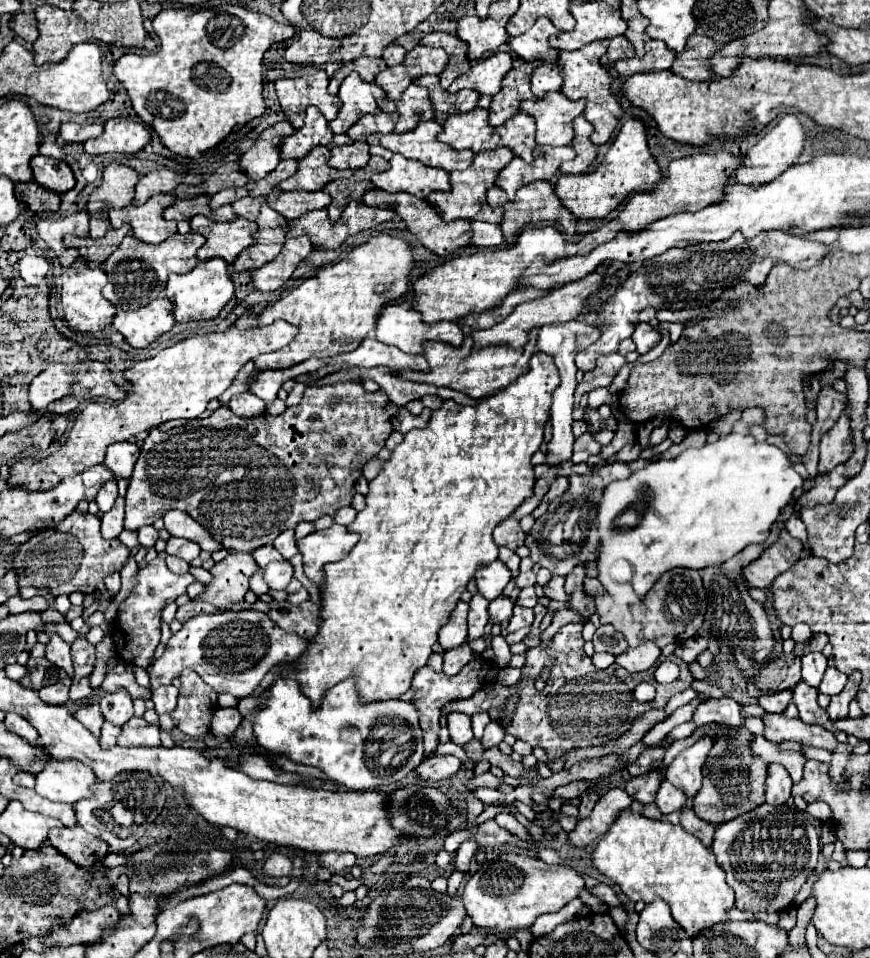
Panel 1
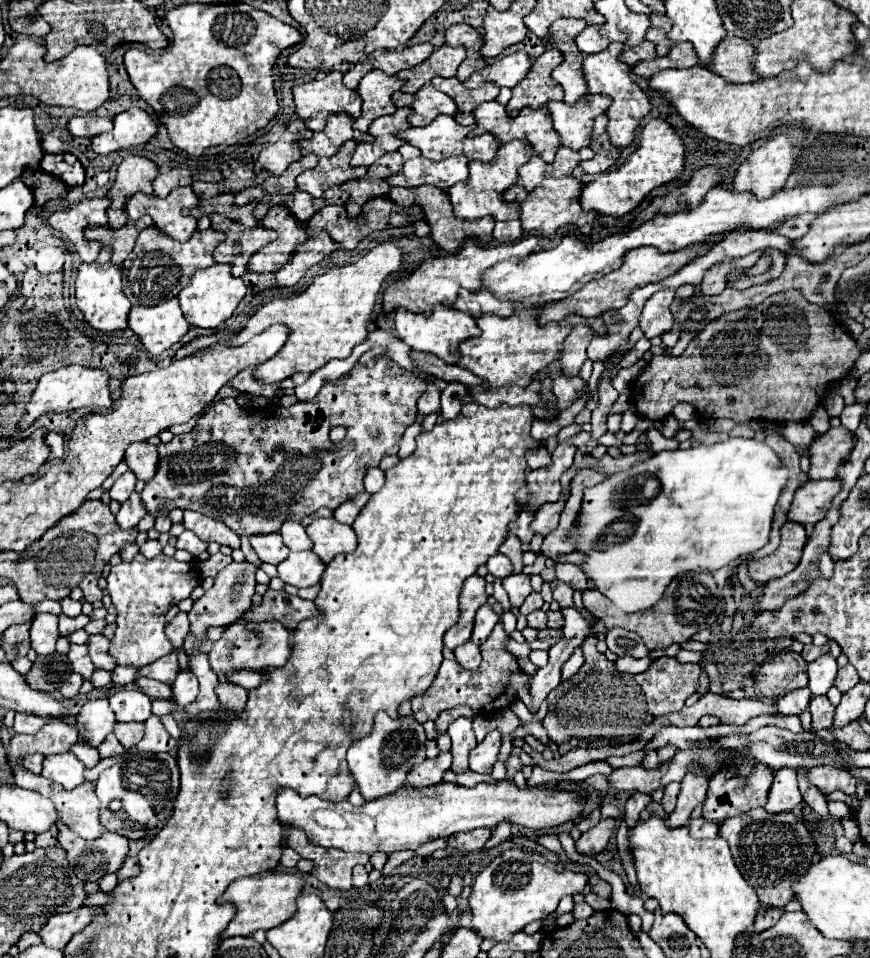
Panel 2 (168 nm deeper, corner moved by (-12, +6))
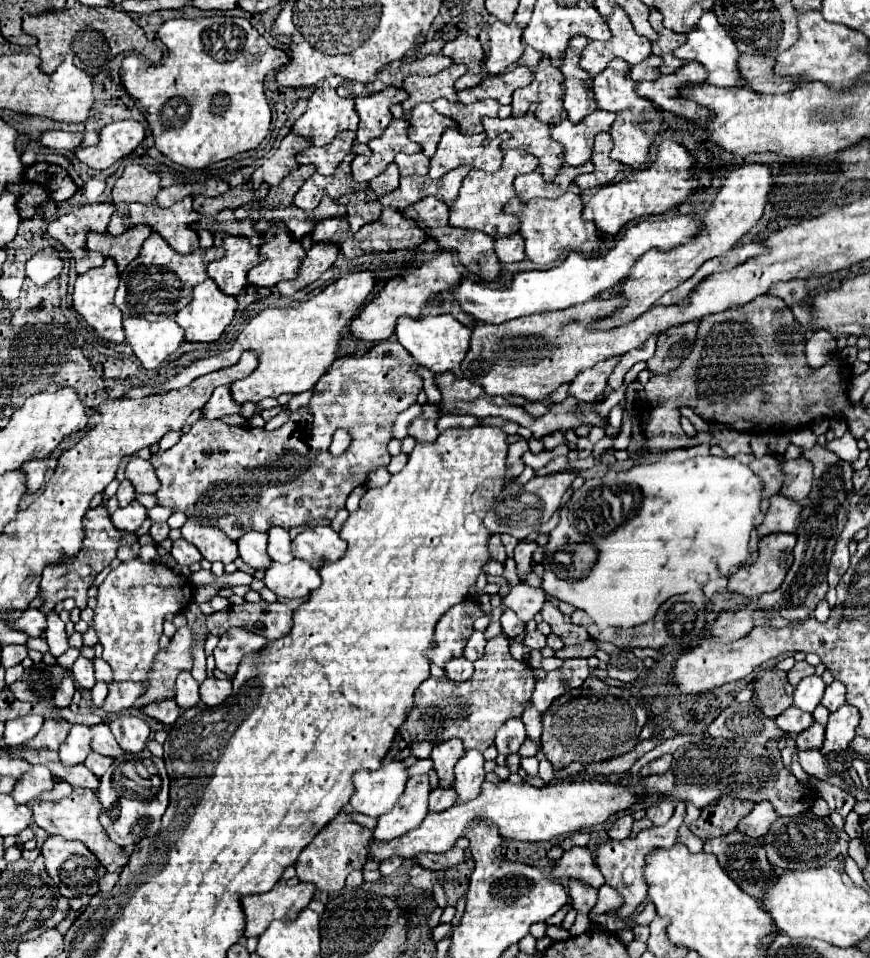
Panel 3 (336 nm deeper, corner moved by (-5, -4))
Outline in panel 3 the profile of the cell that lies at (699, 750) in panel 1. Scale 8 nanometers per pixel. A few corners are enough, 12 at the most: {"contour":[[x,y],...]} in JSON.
{"contour":[[674,816],[636,838],[596,844],[594,864],[624,900],[630,918],[648,896],[646,856],[672,848],[684,820]]}

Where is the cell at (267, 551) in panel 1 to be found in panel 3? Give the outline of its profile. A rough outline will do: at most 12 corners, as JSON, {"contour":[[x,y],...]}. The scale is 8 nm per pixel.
{"contour":[[246,532],[238,540],[240,558],[254,566],[270,566],[268,534]]}

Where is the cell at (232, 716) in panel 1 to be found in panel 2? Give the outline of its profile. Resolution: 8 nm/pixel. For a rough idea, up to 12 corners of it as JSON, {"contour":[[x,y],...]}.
{"contour":[[219,684],[217,696],[225,710],[243,712],[247,690]]}

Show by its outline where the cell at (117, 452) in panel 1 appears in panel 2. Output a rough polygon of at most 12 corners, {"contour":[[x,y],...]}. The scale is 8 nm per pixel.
{"contour":[[133,442],[125,452],[129,470],[143,482],[157,470],[157,448]]}

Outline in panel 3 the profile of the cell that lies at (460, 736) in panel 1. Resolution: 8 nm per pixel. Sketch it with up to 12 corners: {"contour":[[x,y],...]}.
{"contour":[[458,738],[436,744],[430,760],[440,788],[454,782],[454,766],[464,754]]}

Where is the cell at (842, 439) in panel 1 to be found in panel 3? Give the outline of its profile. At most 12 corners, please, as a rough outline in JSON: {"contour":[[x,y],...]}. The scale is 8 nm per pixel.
{"contour":[[804,458],[782,462],[780,494],[804,500],[814,482]]}

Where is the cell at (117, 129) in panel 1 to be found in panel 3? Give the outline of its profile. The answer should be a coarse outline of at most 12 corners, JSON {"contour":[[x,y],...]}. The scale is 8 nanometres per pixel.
{"contour":[[136,120],[112,122],[96,146],[78,146],[80,162],[110,168],[144,140]]}

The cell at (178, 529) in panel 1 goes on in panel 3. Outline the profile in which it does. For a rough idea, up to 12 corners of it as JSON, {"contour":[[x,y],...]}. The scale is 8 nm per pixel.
{"contour":[[188,520],[182,538],[208,562],[238,558],[236,542],[222,530]]}

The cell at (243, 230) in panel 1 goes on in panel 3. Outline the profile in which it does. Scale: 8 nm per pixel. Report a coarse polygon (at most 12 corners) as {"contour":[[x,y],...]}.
{"contour":[[214,234],[226,250],[208,264],[208,276],[238,296],[246,274],[260,262],[258,248],[242,236]]}

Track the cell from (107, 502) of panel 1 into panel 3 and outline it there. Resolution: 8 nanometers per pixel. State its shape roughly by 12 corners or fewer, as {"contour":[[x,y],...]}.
{"contour":[[130,480],[120,482],[116,498],[120,506],[136,500]]}

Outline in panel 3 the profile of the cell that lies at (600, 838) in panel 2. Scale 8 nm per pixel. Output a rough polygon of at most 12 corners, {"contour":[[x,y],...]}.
{"contour":[[574,846],[552,866],[554,880],[604,884],[588,848]]}

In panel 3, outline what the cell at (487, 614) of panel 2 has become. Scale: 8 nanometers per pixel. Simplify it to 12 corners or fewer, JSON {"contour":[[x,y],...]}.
{"contour":[[474,632],[464,648],[464,658],[474,662],[484,656],[486,638]]}

